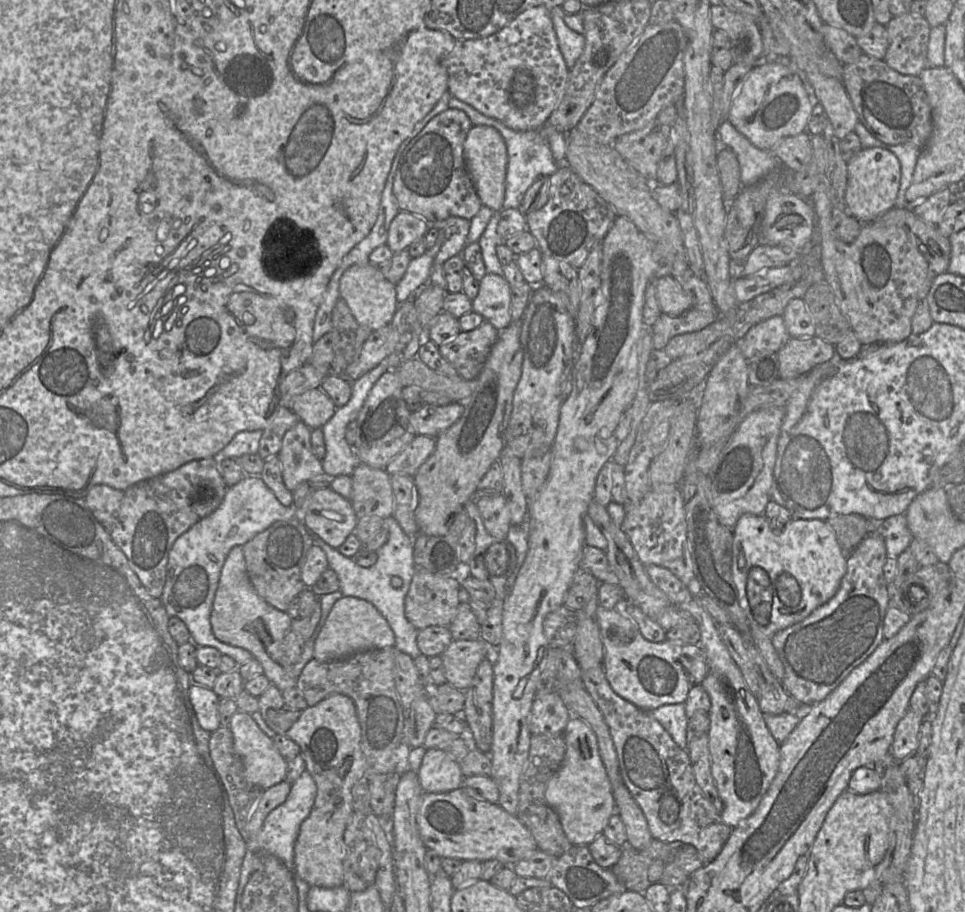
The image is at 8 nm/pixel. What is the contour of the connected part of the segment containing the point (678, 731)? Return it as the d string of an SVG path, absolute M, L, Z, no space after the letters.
M666 704L651 710L650 714L666 729L674 742L686 750L688 718L685 704Z

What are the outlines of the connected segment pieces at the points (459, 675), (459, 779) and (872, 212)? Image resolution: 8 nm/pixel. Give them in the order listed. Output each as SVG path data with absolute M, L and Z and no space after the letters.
M453 640L440 655L446 681L465 691L471 685L481 661L487 657L488 645L482 640Z
M434 748L426 750L416 773L421 787L427 793L444 793L461 788L464 780L458 760Z
M880 147L863 148L847 161L847 167L848 184L845 199L849 214L863 223L870 223L895 207L900 189L901 166L893 152Z

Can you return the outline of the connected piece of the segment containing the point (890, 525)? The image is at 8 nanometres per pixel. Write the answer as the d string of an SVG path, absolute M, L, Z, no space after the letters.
M905 514L894 515L878 522L871 534L878 534L884 539L888 558L897 558L908 550L914 539Z

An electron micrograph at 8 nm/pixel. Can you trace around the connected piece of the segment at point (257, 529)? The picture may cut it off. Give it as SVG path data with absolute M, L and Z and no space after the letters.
M243 476L238 483L228 487L223 502L215 512L195 523L175 541L169 552L166 580L160 600L170 617L177 617L185 623L190 632L191 640L197 647L213 647L222 655L231 657L238 665L254 658L249 651L243 648L219 641L212 632L210 616L221 570L231 548L243 546L276 521L293 518L300 520L294 506L284 506L259 476Z

